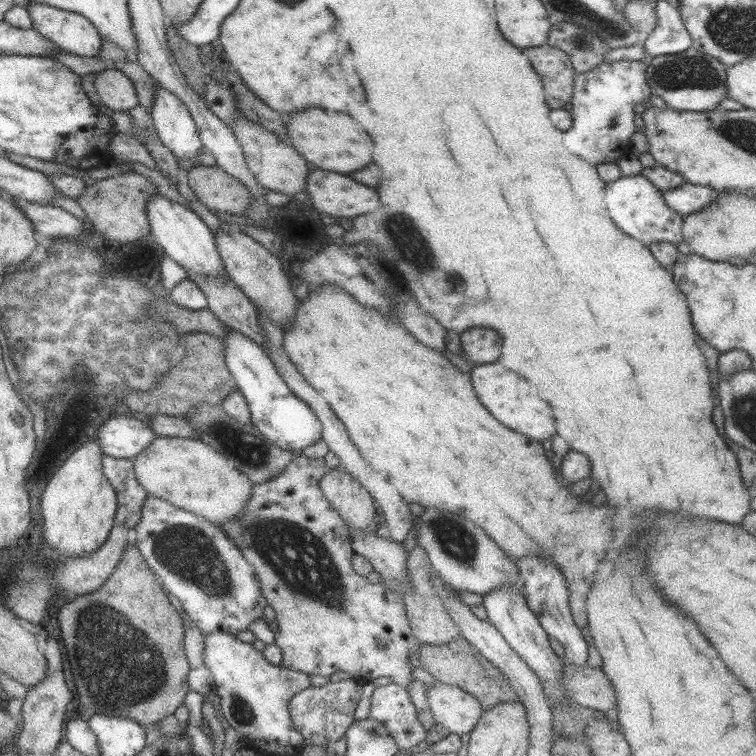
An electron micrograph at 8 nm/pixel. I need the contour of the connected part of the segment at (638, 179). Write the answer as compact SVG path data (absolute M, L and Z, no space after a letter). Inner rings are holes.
M620 176L604 188L605 210L613 224L631 238L646 247L654 242L670 242L674 245L682 240L681 223L683 215L665 206L661 190L655 188L644 176Z

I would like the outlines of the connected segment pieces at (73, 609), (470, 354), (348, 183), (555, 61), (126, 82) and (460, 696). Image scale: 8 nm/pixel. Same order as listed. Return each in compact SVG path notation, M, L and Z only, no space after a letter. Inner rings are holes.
M135 545L126 546L111 576L96 591L73 596L57 610L55 618L65 648L65 664L69 664L69 672L73 676L83 720L93 714L107 716L111 712L121 718L130 718L146 728L175 712L189 691L186 683L189 667L184 653L184 626L180 617Z
M471 328L459 335L462 358L469 364L487 364L493 362L501 352L501 336L489 328Z
M313 170L305 177L305 188L306 200L309 200L312 207L321 214L329 214L335 218L343 216L353 220L357 215L375 210L380 203L373 187L358 183L350 176L333 171Z
M537 46L522 49L527 55L533 70L541 77L544 101L549 108L561 108L570 102L574 76L569 57L558 48Z
M117 69L98 71L93 84L100 102L112 111L128 111L138 104L133 83Z
M437 682L425 688L432 719L449 733L469 732L484 712L477 699L459 687Z

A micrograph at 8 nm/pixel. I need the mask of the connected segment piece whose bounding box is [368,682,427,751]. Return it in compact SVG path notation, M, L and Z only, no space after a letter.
M389 683L374 688L368 717L378 720L393 737L399 751L409 750L424 740L427 731L417 721L407 689Z

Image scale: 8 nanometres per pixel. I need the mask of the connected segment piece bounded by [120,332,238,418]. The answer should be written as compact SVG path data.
M205 332L183 333L181 344L184 344L185 356L173 368L169 368L166 373L160 374L161 378L157 378L155 388L149 390L149 392L125 392L125 396L121 396L120 407L127 408L130 411L142 412L147 416L161 413L183 418L184 414L192 411L197 404L220 405L231 392L238 391L230 372L227 371L225 366L225 345L223 345L221 339L211 334L205 334Z

